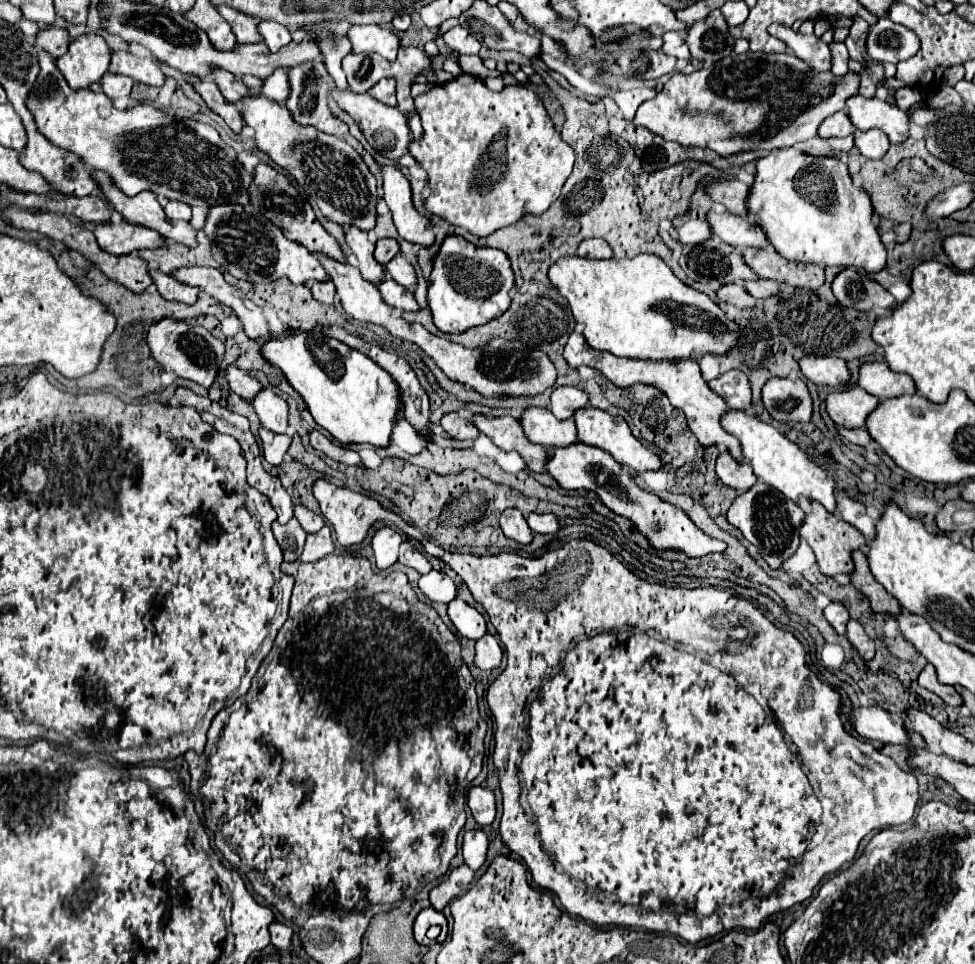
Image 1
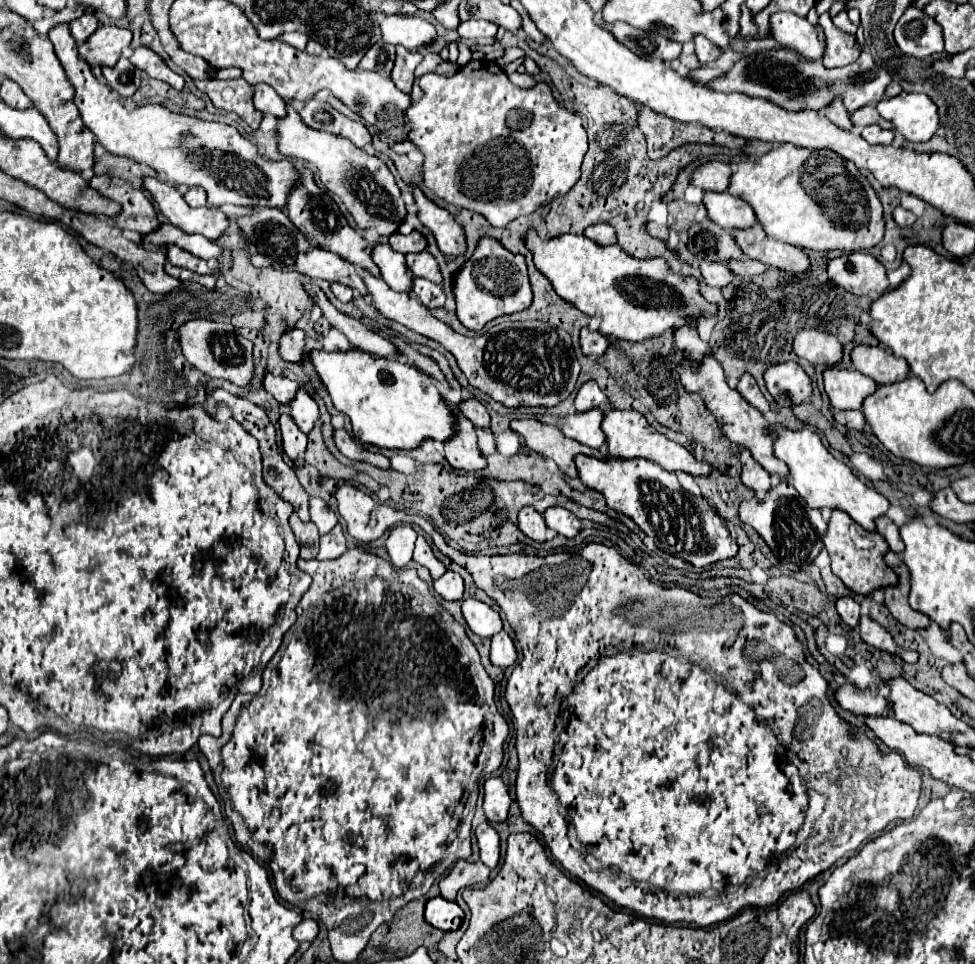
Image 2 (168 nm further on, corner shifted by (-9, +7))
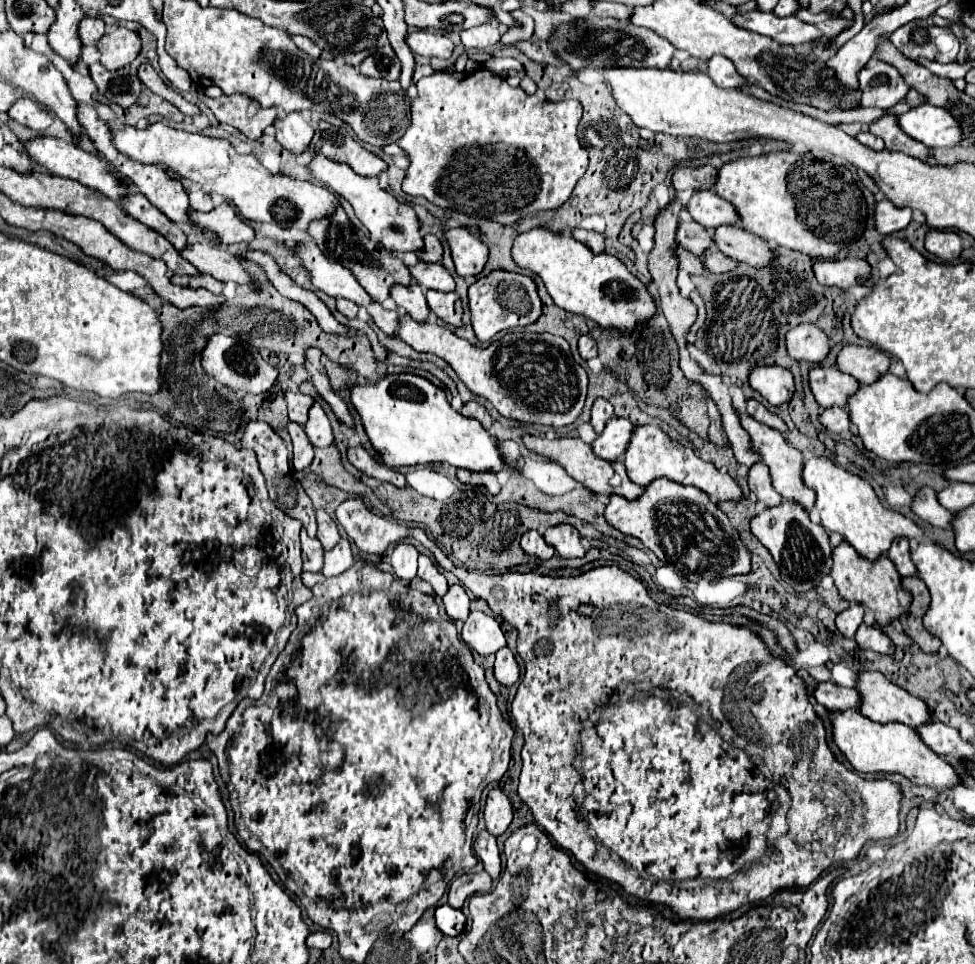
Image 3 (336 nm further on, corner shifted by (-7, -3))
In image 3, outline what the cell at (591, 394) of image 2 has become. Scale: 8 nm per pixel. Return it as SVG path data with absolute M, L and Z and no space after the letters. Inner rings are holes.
M596 398L592 404L592 412L590 412L590 424L594 428L594 432L602 432L606 420L610 420L614 416L614 408L610 402L606 402L604 398Z

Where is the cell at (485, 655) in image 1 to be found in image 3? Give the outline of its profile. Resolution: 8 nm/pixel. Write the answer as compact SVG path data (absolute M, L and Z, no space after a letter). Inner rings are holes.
M504 646L502 650L496 652L496 662L494 662L494 676L500 684L504 686L512 686L514 682L518 682L520 676L520 668L518 662L514 658L514 654L510 652L508 646Z

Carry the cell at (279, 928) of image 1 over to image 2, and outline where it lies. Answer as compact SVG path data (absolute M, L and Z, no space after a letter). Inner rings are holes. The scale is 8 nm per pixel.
M312 918L302 920L302 922L294 928L294 936L296 936L296 940L300 940L300 942L306 942L306 940L312 942L312 940L318 936L318 932L320 932L318 922L312 920Z

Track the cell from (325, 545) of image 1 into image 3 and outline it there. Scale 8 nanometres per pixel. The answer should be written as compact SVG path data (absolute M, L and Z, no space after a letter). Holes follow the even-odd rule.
M340 540L332 550L328 550L324 554L324 566L322 566L322 574L324 576L338 576L344 570L348 570L354 564L354 556L350 550L348 540Z

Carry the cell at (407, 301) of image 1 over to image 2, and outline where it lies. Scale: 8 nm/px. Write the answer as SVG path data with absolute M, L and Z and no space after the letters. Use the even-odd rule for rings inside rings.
M414 278L412 292L428 308L442 308L446 302L446 294L442 290L442 284L434 284L434 282L424 280L424 278Z

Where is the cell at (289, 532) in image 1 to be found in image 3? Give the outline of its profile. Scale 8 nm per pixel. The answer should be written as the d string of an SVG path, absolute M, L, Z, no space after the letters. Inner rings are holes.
M304 528L300 532L300 540L302 540L304 570L306 572L320 572L322 570L322 554L324 554L324 548L322 548L320 540L318 538L310 538Z

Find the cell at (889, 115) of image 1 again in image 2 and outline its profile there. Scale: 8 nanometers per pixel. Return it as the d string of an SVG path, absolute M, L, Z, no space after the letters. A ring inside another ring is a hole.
M902 92L896 98L886 98L878 104L878 112L910 142L926 142L940 128L938 106L926 94Z

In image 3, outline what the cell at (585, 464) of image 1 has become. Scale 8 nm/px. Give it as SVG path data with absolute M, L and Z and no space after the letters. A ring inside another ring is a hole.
M658 478L650 482L650 486L644 488L642 498L636 498L634 502L612 494L604 518L622 534L638 538L658 556L658 560L672 564L676 572L690 582L700 582L702 578L710 582L710 578L750 572L750 552L738 538L738 532L710 496L694 486L678 486L668 478Z

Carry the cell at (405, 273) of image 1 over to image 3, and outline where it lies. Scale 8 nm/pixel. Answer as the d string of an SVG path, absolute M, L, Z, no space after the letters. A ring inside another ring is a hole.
M418 262L416 266L410 266L408 270L410 270L410 276L424 288L440 290L440 292L452 292L454 290L454 280L442 264Z

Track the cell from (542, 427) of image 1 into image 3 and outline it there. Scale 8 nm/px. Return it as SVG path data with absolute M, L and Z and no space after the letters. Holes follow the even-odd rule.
M616 416L610 418L602 434L598 434L596 440L592 442L594 454L598 454L598 458L604 458L604 460L622 460L632 428L634 426L626 418L616 418Z

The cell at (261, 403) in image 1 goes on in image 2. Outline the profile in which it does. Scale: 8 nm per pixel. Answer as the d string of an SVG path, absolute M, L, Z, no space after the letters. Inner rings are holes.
M300 388L300 392L296 394L296 400L292 400L292 404L288 408L290 408L290 414L296 420L298 428L304 430L306 434L314 428L316 420L320 418L318 404L314 402L314 398L304 388Z

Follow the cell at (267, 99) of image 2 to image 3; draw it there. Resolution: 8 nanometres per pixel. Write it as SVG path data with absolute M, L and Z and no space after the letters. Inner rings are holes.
M300 112L276 118L274 128L276 128L276 140L294 154L302 154L308 148L314 134L314 128L302 120Z

